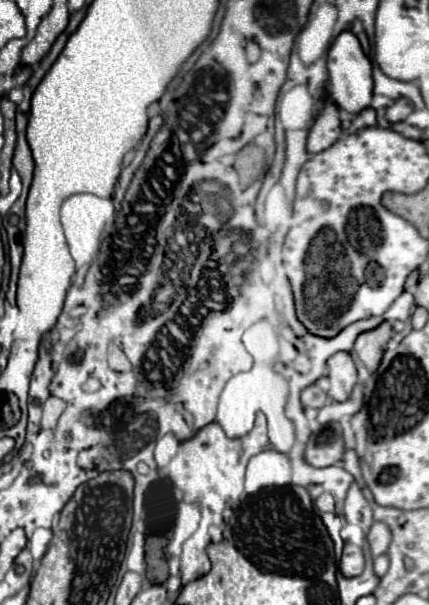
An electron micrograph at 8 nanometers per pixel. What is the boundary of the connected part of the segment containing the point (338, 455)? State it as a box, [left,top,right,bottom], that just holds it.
[306,422,344,468]

